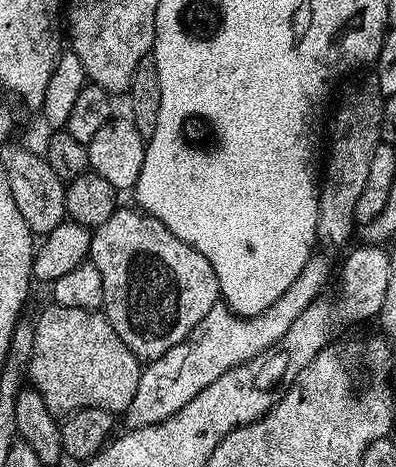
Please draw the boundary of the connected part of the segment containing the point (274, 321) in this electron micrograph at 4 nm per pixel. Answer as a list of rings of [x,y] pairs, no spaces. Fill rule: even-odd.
[[[313,256],[306,268],[302,268],[298,280],[294,280],[294,284],[282,292],[280,299],[253,318],[241,318],[224,304],[210,308],[210,312],[202,316],[200,323],[189,332],[187,338],[183,338],[161,358],[151,359],[141,369],[138,392],[134,392],[134,400],[126,411],[127,425],[132,428],[149,426],[174,416],[186,408],[186,404],[190,404],[198,392],[210,388],[210,384],[214,384],[222,372],[230,372],[230,368],[270,349],[277,340],[286,336],[286,328],[290,328],[290,324],[294,324],[294,320],[298,320],[298,316],[302,316],[302,312],[306,312],[306,308],[310,308],[310,304],[321,297],[320,289],[327,278],[327,260]]]

